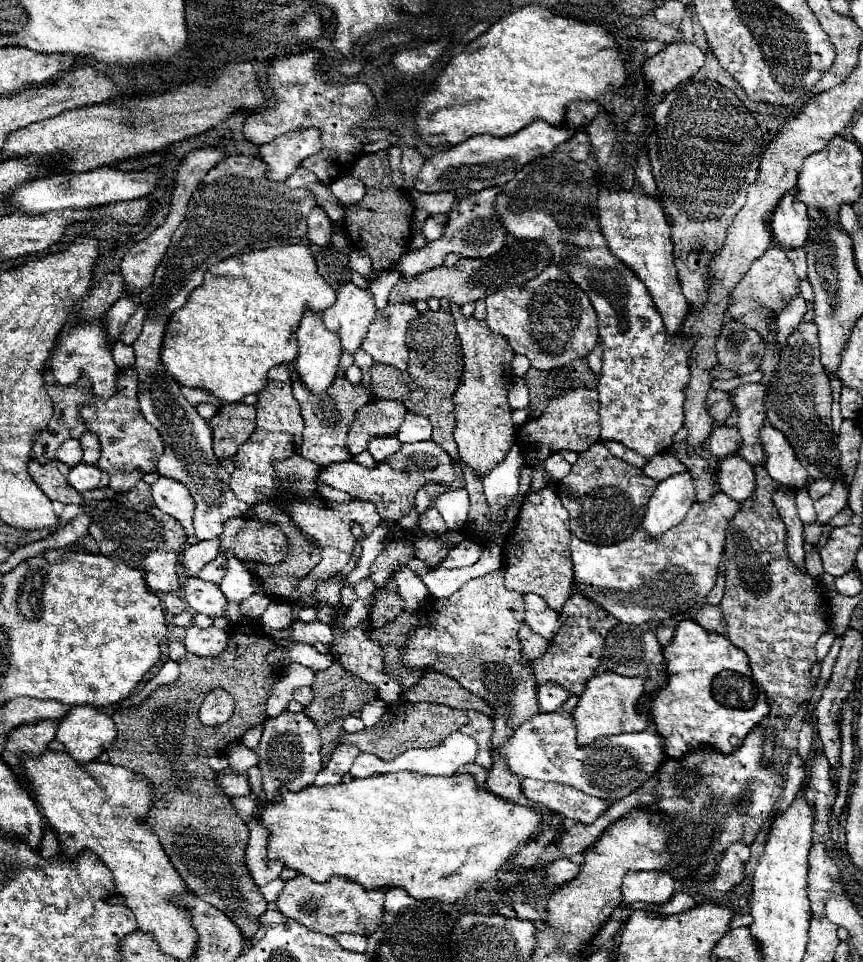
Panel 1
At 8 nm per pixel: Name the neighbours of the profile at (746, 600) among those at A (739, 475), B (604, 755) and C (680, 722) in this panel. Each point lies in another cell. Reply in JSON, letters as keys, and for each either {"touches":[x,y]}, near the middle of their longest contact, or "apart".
{"A":{"touches":[754,485]},"B":"apart","C":{"touches":[748,666]}}

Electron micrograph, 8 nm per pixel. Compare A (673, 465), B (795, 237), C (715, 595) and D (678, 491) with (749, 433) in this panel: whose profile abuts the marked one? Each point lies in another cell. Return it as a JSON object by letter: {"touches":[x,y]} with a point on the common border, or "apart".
{"A":"apart","B":"apart","C":"apart","D":"apart"}

